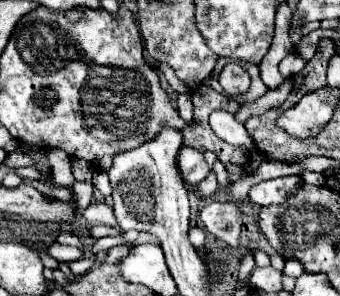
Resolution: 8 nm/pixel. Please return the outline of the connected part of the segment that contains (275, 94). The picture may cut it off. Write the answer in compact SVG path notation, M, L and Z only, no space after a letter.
M286 79L280 87L268 89L260 99L256 99L256 101L252 101L252 103L244 103L244 105L238 109L238 113L234 115L236 121L246 123L246 121L248 121L250 117L254 117L254 115L262 115L262 113L266 113L266 111L270 111L270 109L280 107L280 105L286 101L286 97L288 97L290 91L292 91L292 81Z

